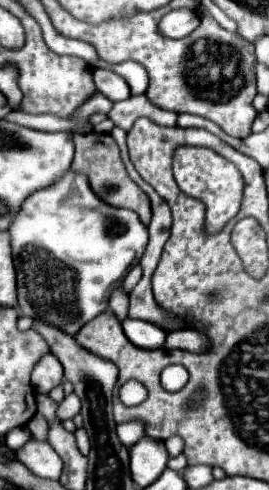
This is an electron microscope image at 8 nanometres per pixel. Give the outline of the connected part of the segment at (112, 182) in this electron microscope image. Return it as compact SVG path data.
M90 132L90 134L74 134L74 144L76 144L76 156L74 156L74 162L72 162L72 168L74 172L78 174L84 174L90 182L90 188L94 190L94 194L98 198L102 198L106 204L112 204L116 208L128 208L128 210L134 210L142 224L150 224L150 200L148 196L138 188L138 184L126 174L124 170L124 164L120 160L120 150L118 150L118 144L114 142L114 138L110 134L96 134L96 132Z

